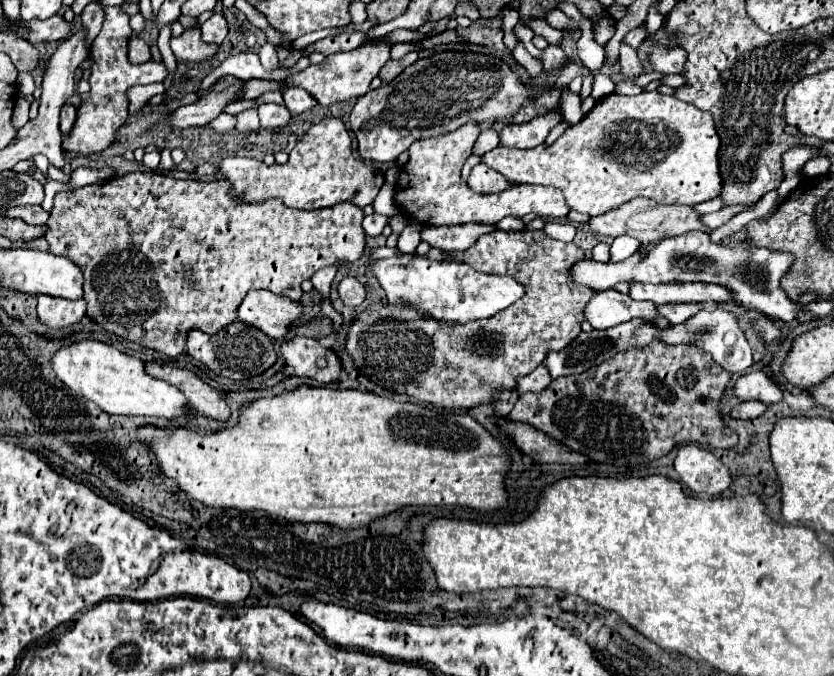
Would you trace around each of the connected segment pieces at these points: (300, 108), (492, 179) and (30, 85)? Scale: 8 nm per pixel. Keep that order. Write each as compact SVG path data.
M301 88L285 90L283 100L285 100L285 106L289 108L291 114L301 114L305 110L311 110L317 104L317 100L307 90L301 90Z
M477 164L467 180L469 188L479 194L495 194L495 192L503 192L507 190L511 184L495 170L487 168L485 164Z
M19 72L19 78L17 78L17 86L23 94L33 94L35 90L35 82L33 82L33 76L29 72Z

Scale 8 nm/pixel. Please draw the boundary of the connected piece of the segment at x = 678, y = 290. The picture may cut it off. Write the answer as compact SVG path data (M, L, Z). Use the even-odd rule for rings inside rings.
M629 282L629 296L635 300L651 300L655 304L665 302L729 302L733 300L727 286L707 284L707 282L687 282L687 284L643 284Z

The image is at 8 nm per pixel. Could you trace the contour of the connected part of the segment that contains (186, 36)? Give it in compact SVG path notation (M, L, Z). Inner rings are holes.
M199 26L185 28L181 36L171 38L171 50L179 62L207 62L217 56L219 46L207 46L201 42Z

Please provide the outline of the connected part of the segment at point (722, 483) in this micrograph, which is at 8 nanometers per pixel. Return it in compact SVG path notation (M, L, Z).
M695 444L681 446L673 462L681 484L693 494L717 496L731 484L727 466L709 450Z

